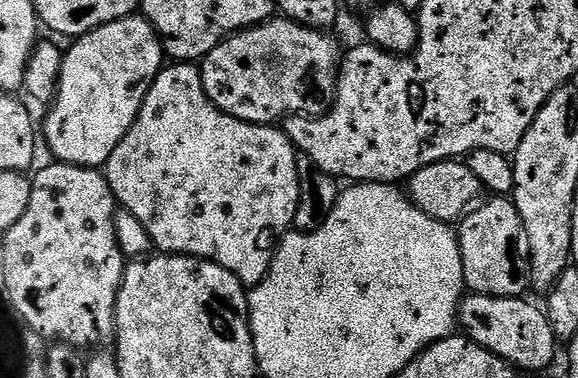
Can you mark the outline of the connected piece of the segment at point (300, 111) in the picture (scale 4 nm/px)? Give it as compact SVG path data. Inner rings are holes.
M274 17L268 23L239 31L200 60L203 89L218 109L239 121L277 125L294 115L320 117L333 106L333 99L337 96L339 51L337 55L337 43L331 36L284 17Z

